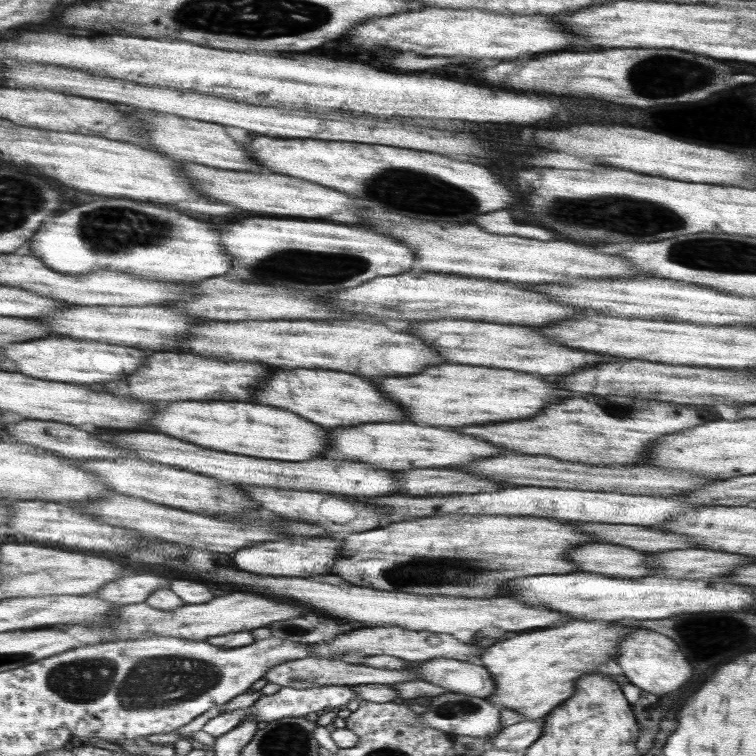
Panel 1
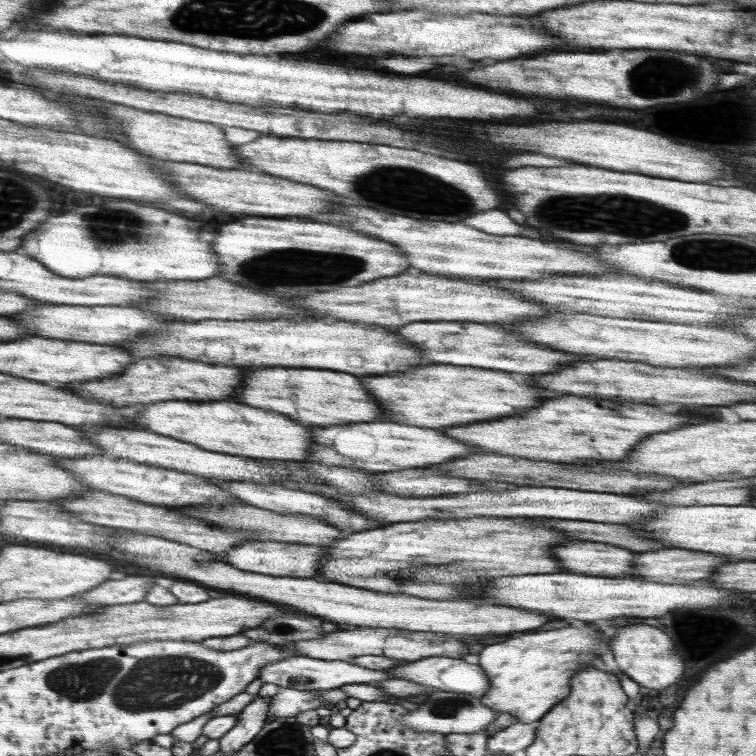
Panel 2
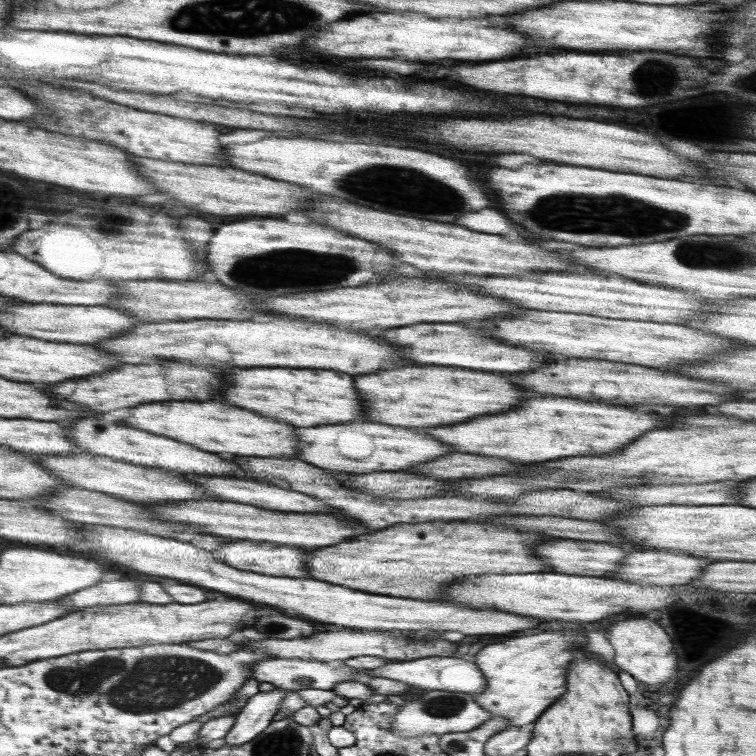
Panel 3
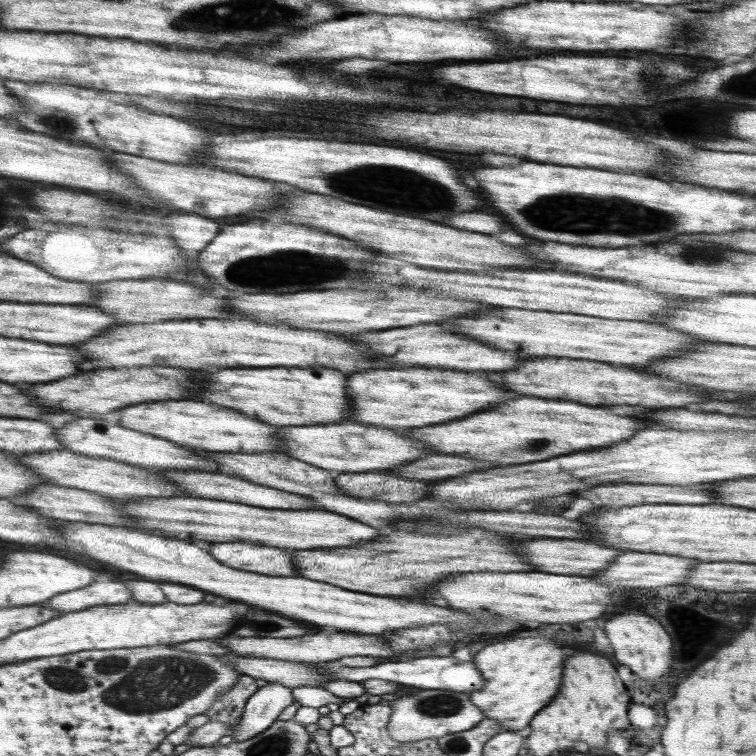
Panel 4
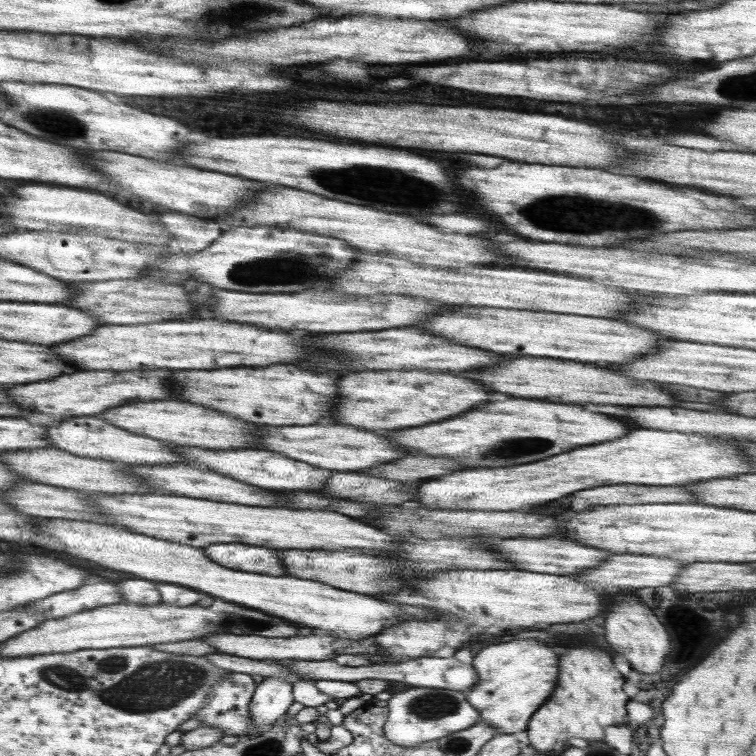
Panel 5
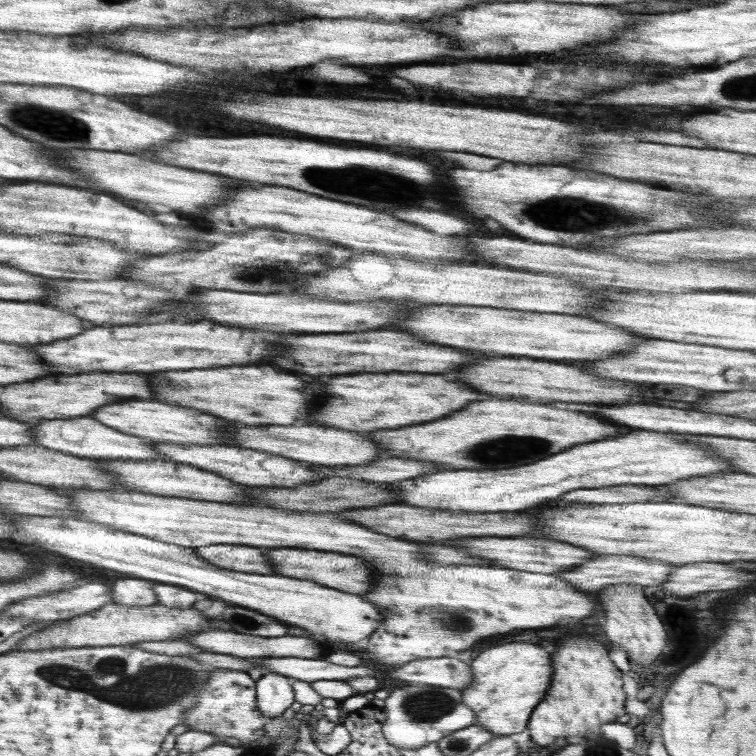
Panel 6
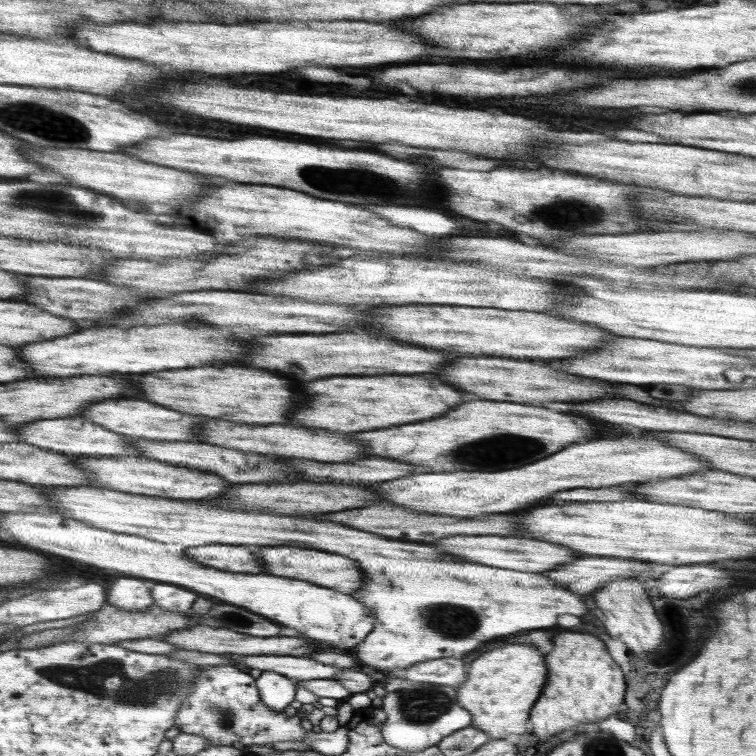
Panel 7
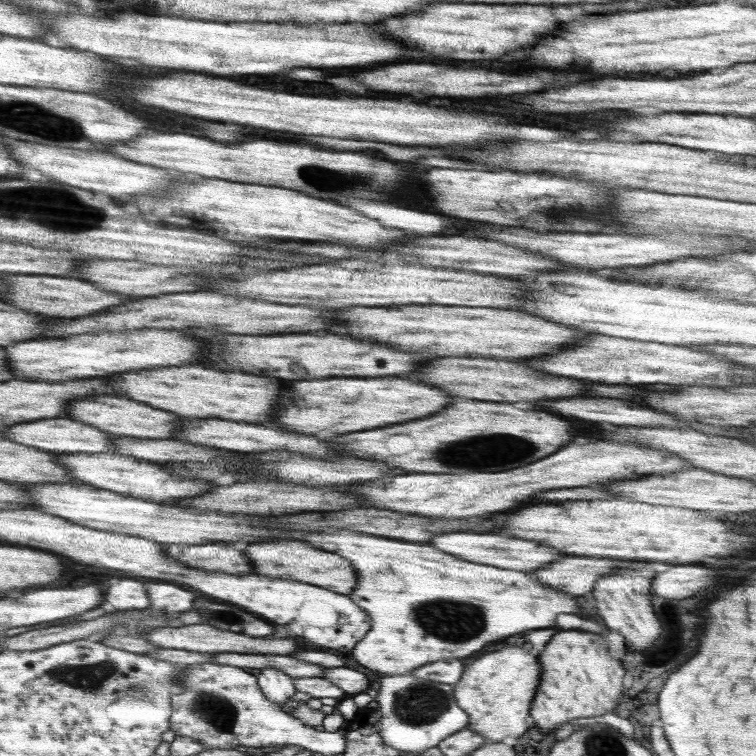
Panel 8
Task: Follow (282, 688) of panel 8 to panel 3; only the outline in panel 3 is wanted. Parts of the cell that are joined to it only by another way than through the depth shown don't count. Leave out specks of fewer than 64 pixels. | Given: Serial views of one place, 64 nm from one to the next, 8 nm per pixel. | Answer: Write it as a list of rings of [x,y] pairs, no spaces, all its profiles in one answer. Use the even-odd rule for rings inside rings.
[[[275,687],[269,692],[258,692],[251,696],[246,704],[238,710],[235,714],[235,723],[232,728],[225,734],[223,746],[242,746],[246,742],[250,742],[253,738],[256,738],[270,723],[273,721],[273,716],[278,712],[278,707],[280,707],[280,701],[284,699],[286,695],[286,690]]]

